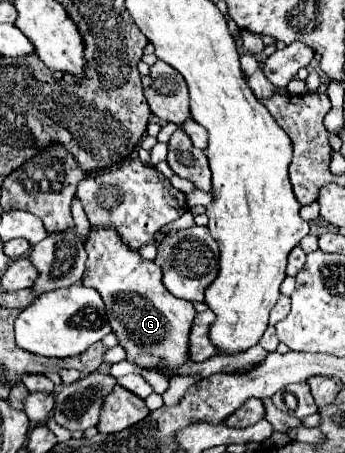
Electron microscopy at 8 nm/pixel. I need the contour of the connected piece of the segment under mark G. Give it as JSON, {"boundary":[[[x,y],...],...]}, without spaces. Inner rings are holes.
{"boundary":[[[93,229],[85,249],[89,259],[83,285],[97,289],[105,301],[109,323],[127,353],[127,361],[151,371],[175,371],[179,365],[191,363],[191,357],[187,357],[187,337],[197,313],[193,303],[171,295],[161,283],[161,269],[121,243],[115,229]]]}

